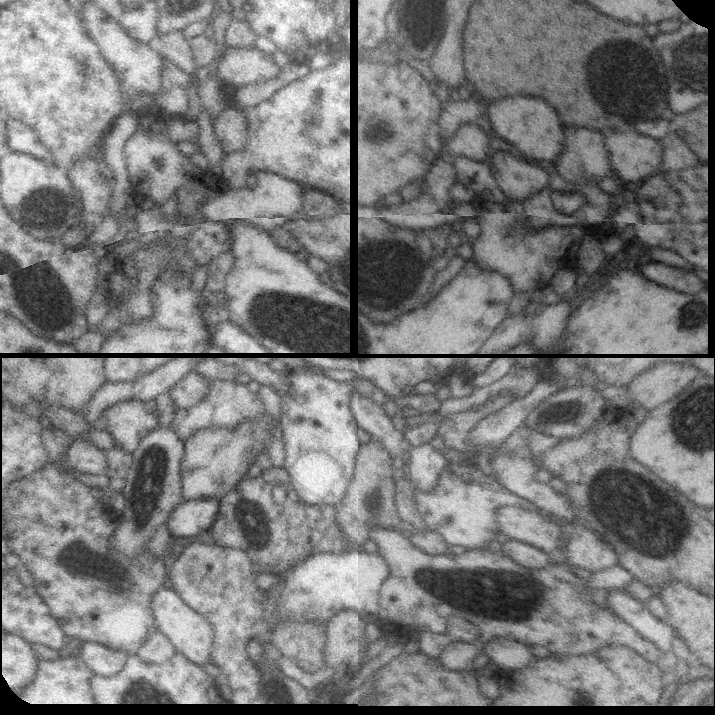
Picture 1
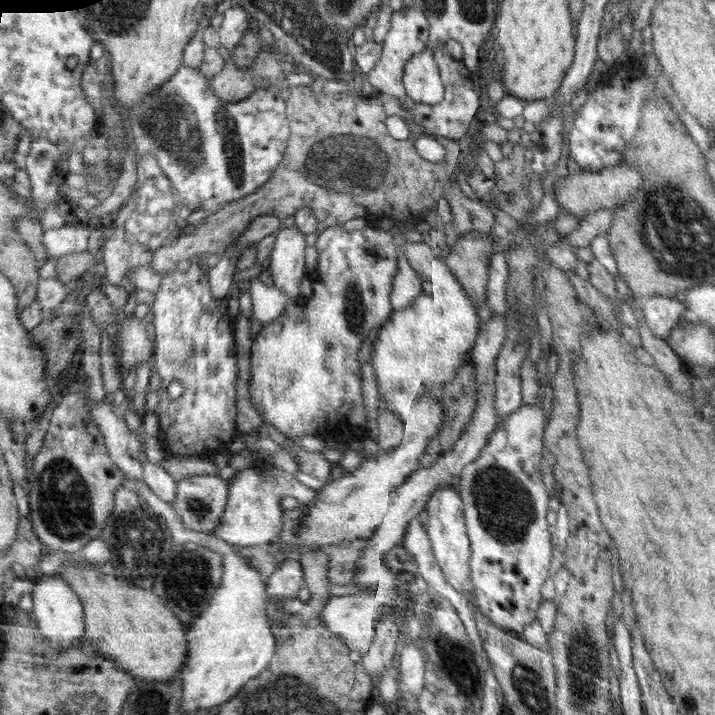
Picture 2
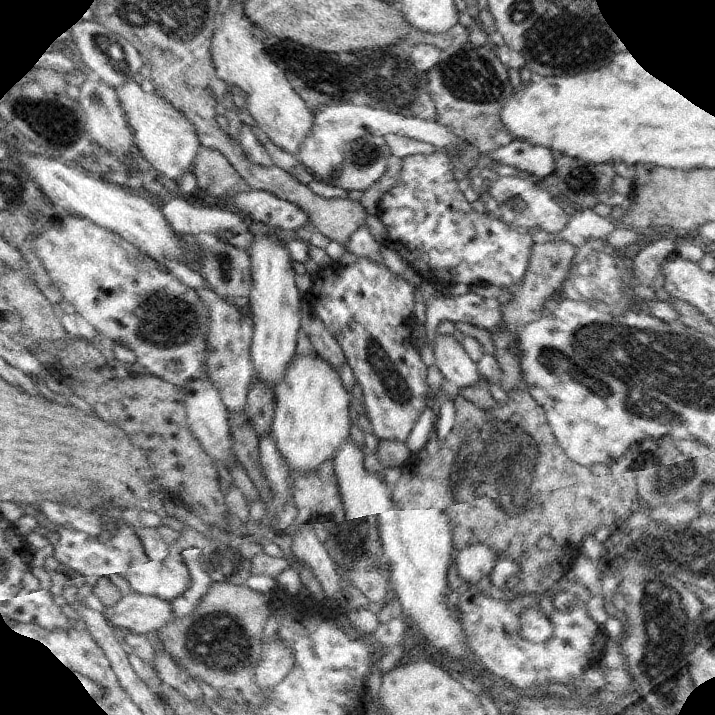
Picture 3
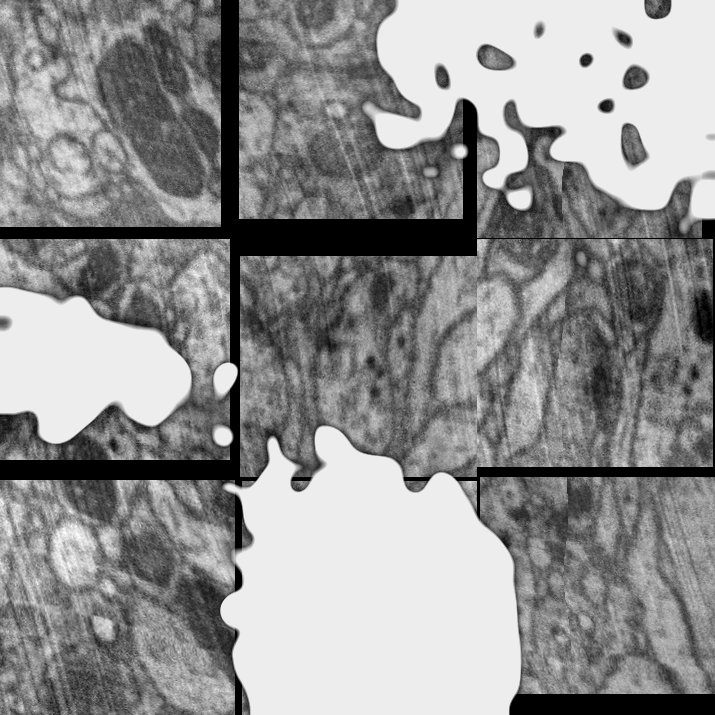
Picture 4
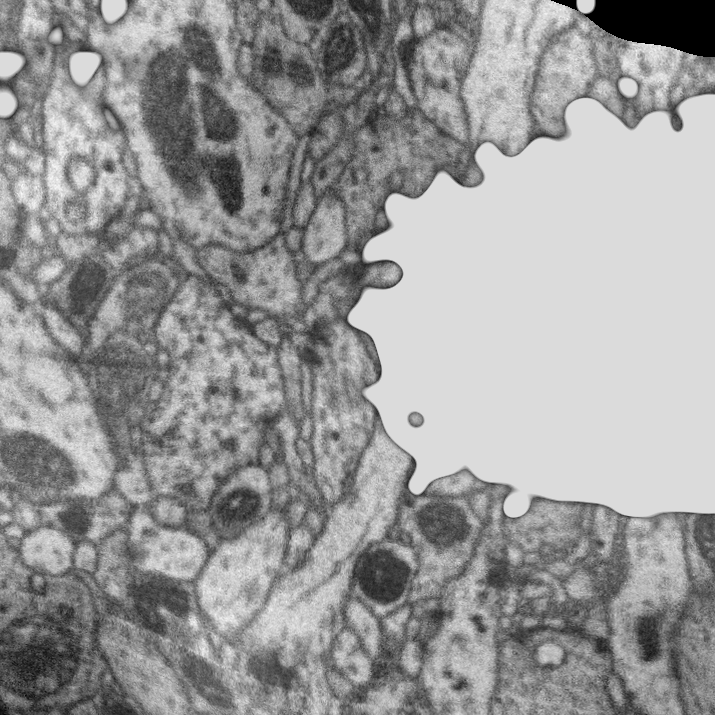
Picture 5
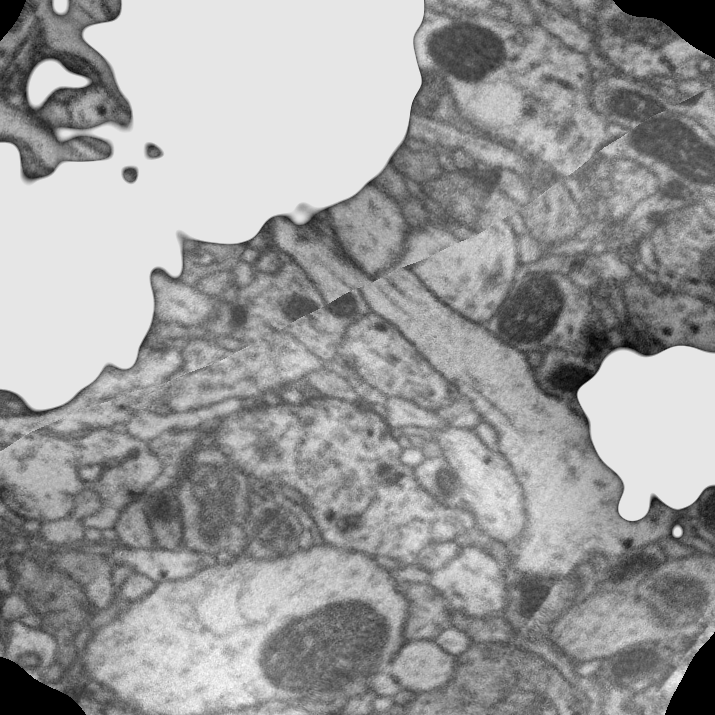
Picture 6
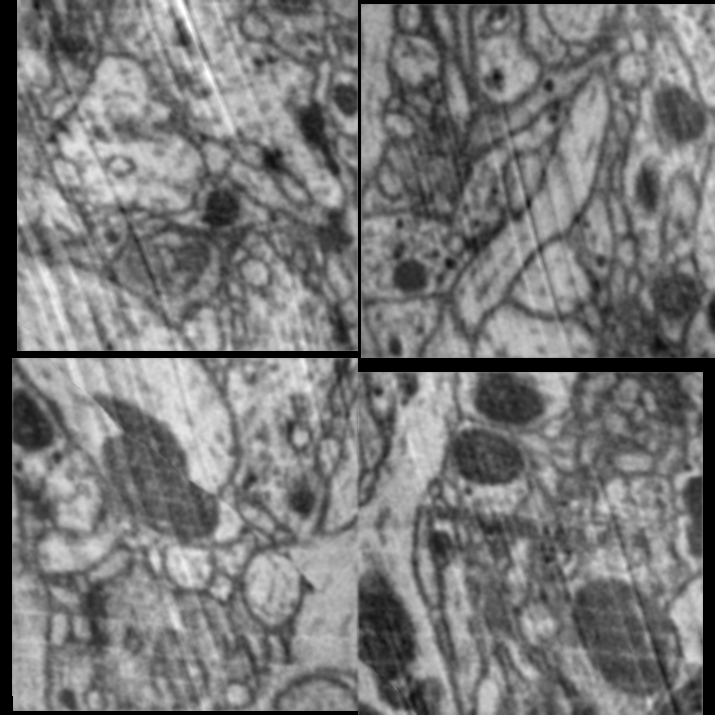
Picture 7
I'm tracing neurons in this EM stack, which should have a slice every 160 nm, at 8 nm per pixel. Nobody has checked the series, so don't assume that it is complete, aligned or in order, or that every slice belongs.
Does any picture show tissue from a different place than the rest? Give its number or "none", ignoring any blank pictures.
1

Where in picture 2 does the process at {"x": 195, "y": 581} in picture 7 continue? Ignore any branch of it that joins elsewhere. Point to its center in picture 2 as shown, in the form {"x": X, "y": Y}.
{"x": 58, "y": 608}

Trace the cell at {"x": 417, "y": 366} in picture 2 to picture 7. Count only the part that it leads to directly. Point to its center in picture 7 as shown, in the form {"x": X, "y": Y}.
{"x": 554, "y": 283}

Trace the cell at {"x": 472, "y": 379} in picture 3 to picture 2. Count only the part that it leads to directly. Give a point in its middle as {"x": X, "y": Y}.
{"x": 287, "y": 264}

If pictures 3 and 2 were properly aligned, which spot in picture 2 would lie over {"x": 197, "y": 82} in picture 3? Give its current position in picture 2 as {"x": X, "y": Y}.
{"x": 304, "y": 636}

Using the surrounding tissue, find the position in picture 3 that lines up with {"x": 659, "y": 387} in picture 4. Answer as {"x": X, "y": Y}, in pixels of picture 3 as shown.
{"x": 110, "y": 515}

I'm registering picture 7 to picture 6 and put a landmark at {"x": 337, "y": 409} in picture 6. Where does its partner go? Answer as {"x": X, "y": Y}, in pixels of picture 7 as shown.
{"x": 327, "y": 322}

